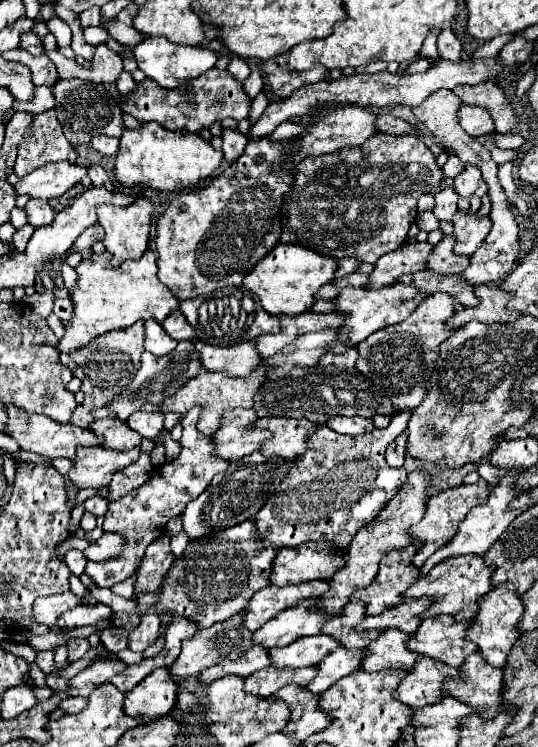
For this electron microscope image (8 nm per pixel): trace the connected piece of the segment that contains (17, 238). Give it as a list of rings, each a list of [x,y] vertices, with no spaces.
[[[25,224],[23,228],[19,228],[19,230],[15,232],[13,244],[15,244],[15,248],[19,250],[19,252],[25,252],[29,238],[31,238],[31,234],[33,234],[33,230],[35,230],[35,228],[33,228],[31,224]]]

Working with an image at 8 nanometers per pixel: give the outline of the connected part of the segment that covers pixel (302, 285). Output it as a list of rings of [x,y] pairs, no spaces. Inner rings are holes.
[[[279,242],[273,248],[273,254],[265,258],[265,262],[257,264],[253,272],[249,272],[243,280],[243,286],[255,292],[261,300],[261,306],[273,314],[289,314],[289,316],[299,316],[303,312],[309,312],[313,306],[313,296],[323,284],[333,282],[337,270],[337,260],[331,256],[321,256],[309,248],[297,246],[297,244],[283,244]]]

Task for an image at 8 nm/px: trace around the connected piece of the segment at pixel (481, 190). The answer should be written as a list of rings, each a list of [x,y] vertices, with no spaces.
[[[469,162],[463,164],[463,172],[455,176],[453,188],[463,198],[471,198],[471,194],[477,194],[481,198],[487,192],[485,180],[481,178],[481,170],[475,164],[469,164]]]

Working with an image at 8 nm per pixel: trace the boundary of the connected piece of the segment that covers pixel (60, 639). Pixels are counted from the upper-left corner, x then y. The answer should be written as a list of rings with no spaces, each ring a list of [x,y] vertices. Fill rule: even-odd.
[[[51,631],[49,634],[32,636],[27,643],[35,651],[44,651],[48,649],[54,649],[59,645],[64,645],[68,640],[69,638],[65,638],[64,635],[57,635]]]

